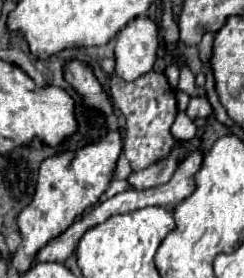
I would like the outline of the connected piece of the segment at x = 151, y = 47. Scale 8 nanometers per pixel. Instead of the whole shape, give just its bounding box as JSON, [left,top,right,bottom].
[114,17,156,83]

